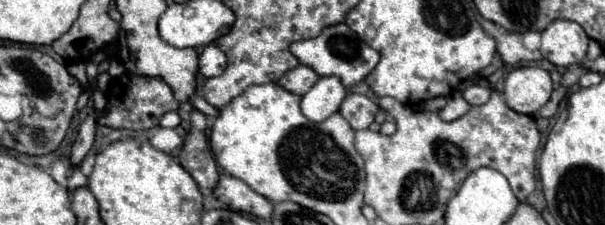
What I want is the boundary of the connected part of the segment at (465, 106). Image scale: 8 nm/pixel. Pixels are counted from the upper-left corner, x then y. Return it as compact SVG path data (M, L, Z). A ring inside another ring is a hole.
M454 92L454 94L448 98L446 106L438 112L438 116L440 116L444 122L452 122L452 120L464 116L468 110L470 110L470 104L462 98L460 92Z

